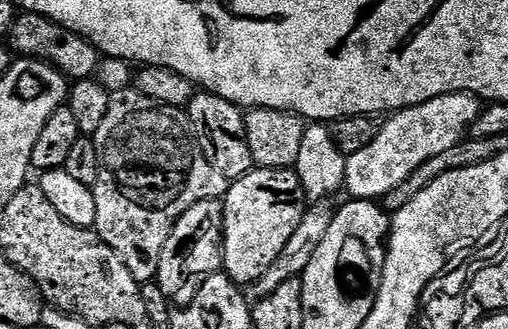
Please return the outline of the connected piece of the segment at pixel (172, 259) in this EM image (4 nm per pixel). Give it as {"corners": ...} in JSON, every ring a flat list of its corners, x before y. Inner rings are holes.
{"corners":[[222,200,196,202,176,222,168,242,164,242,164,254,160,254,160,266,156,282,167,300,185,306,190,303,207,276,213,276,222,268]]}

